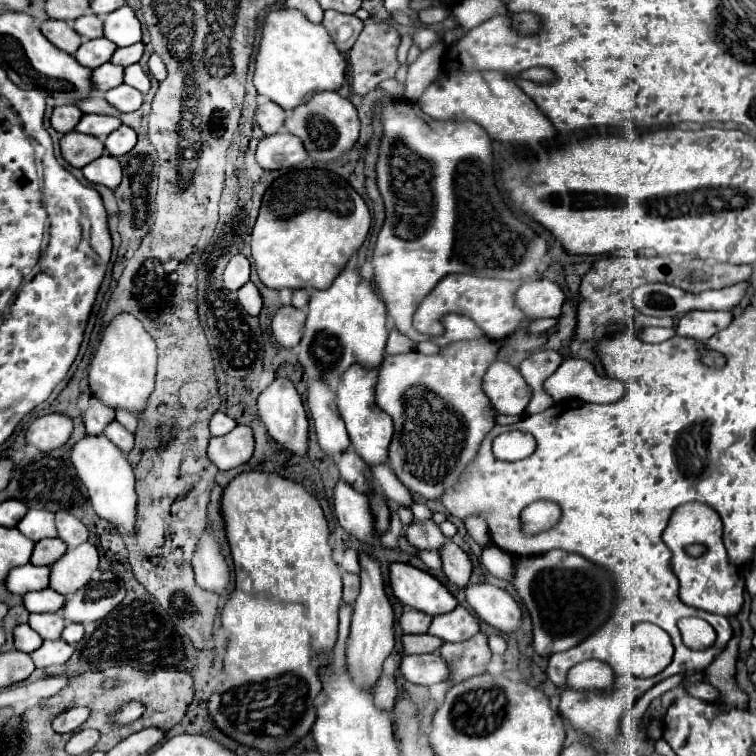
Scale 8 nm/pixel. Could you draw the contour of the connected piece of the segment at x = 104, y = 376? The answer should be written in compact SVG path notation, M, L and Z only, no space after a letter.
M116 315L114 321L104 329L104 337L98 345L94 361L90 363L88 383L94 397L112 409L126 409L140 415L148 397L156 385L156 343L148 337L146 329L132 315Z

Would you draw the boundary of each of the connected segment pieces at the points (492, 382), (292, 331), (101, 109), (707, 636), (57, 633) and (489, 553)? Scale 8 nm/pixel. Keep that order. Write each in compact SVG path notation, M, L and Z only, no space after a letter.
M494 361L488 367L482 389L490 397L494 409L502 415L524 415L532 397L532 389L520 371L504 361Z
M290 305L280 307L278 313L272 317L274 339L286 349L296 347L300 343L302 331L304 331L304 317L306 317L306 311L294 309Z
M102 95L90 97L88 101L80 101L80 109L84 113L100 113L100 115L116 115L120 117L122 113L118 109L114 109L114 105L110 105Z
M684 617L678 621L678 629L680 629L682 641L690 649L699 650L715 643L716 631L704 619Z
M40 613L40 615L30 615L28 625L42 637L42 639L60 639L62 631L66 627L66 619L60 613Z
M488 547L482 553L482 565L496 577L512 583L514 579L514 563L512 563L512 555L506 553L500 547Z

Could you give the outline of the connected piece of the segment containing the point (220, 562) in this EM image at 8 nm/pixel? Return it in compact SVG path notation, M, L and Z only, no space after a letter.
M208 523L192 557L196 583L202 589L222 593L230 581L230 567L222 555L220 541L214 537L214 529Z

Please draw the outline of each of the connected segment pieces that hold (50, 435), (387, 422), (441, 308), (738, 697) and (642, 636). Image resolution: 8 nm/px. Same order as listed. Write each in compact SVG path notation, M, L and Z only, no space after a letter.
M62 413L44 415L44 417L38 417L28 427L26 441L38 447L40 451L52 451L62 447L70 439L72 429L74 429L74 423L68 415L62 415Z
M352 365L352 369L348 369L348 373L344 373L344 377L338 383L338 409L346 423L350 445L368 465L388 463L388 447L394 435L392 419L374 401L376 375L378 375L378 369L364 371L364 367L360 365Z
M446 275L438 281L438 285L424 297L414 313L414 329L424 335L438 337L440 335L440 315L444 313L460 313L476 321L476 325L484 331L484 335L492 341L508 339L524 321L522 309L516 305L514 291L518 289L520 281L508 279L486 279L476 275Z
M734 635L726 649L716 655L716 659L704 669L704 681L712 687L718 689L718 705L728 705L728 707L738 707L738 709L748 709L750 695L740 689L736 681L736 659L738 659L738 641L740 637Z
M638 623L632 629L634 653L632 653L632 673L638 677L650 677L662 671L672 661L672 641L670 637L652 623Z

